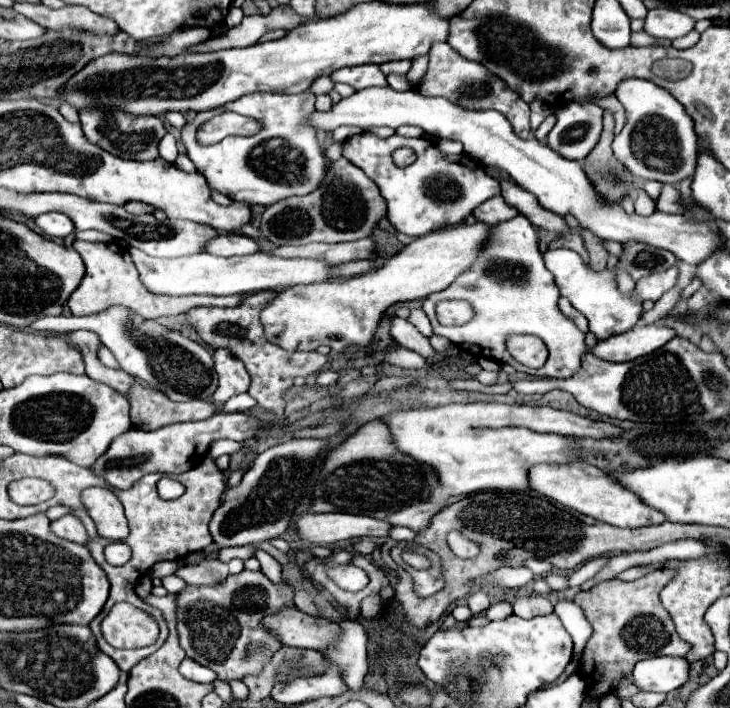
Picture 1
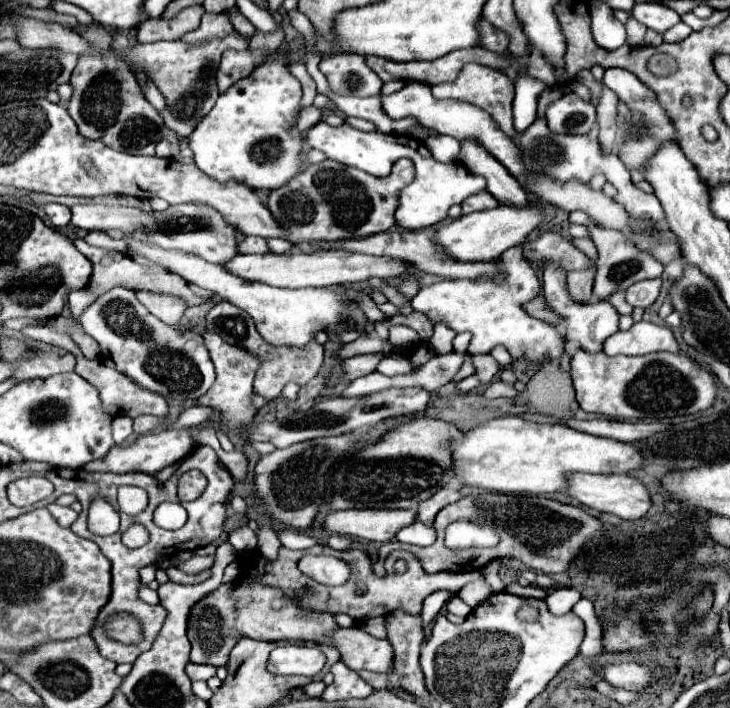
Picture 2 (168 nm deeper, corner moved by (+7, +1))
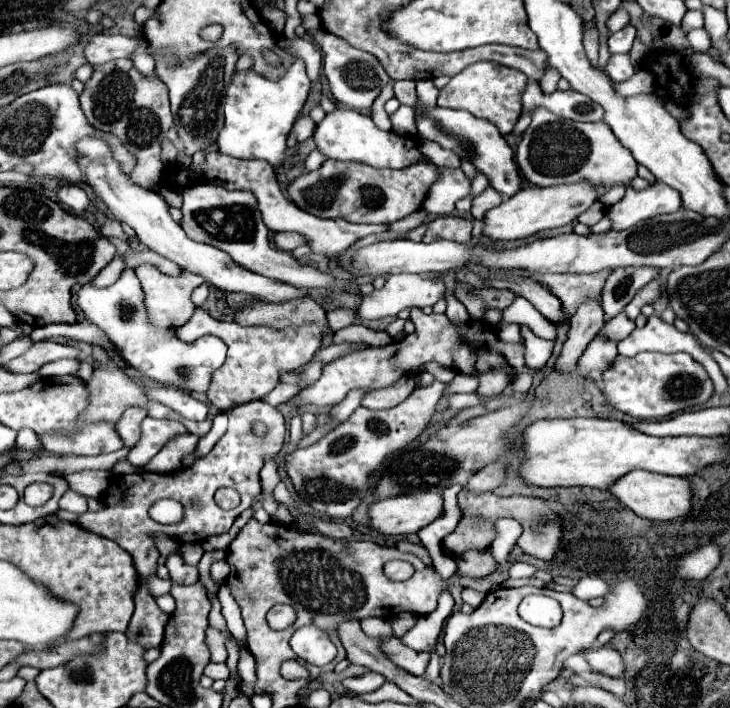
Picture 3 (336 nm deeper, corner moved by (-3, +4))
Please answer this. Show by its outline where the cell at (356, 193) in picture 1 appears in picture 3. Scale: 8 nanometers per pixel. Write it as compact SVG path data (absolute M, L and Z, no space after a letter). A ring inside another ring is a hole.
M328 159L320 169L308 171L288 183L288 195L300 209L324 217L324 219L346 219L350 223L396 223L420 209L424 195L436 181L438 169L430 163L416 163L400 171L374 169L356 161Z

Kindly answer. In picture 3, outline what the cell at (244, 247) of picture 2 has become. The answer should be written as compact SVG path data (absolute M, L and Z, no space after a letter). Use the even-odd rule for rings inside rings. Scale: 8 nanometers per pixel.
M274 233L274 243L282 251L292 251L298 245L306 245L304 243L304 237L300 237L296 233Z

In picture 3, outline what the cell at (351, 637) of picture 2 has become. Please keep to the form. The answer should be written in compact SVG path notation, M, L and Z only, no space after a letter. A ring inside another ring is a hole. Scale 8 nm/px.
M392 637L384 643L380 643L380 649L384 651L384 655L398 667L402 667L404 671L412 673L412 675L422 675L428 661L430 661L430 655L428 653L422 653L422 651L414 651L410 649L408 645L404 645L398 637Z

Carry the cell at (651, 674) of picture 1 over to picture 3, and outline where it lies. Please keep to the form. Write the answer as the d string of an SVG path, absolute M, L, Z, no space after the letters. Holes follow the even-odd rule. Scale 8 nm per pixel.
M610 647L588 649L588 651L584 651L584 657L596 673L602 673L608 677L624 677L624 673L626 673L626 663L622 661L620 653Z

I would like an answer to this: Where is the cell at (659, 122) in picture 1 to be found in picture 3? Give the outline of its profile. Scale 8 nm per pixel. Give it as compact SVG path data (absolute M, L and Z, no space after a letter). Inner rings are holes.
M612 55L608 65L606 65L606 71L612 77L612 81L630 79L636 73L636 69L634 69L634 65L630 61L630 55Z

